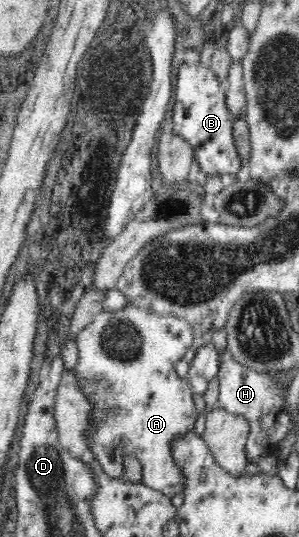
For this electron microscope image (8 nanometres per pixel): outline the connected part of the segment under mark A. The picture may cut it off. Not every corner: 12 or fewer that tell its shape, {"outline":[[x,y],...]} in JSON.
{"outline":[[127,304],[76,336],[82,378],[124,406],[92,434],[109,476],[136,456],[170,497],[199,412],[174,371],[187,322]]}

